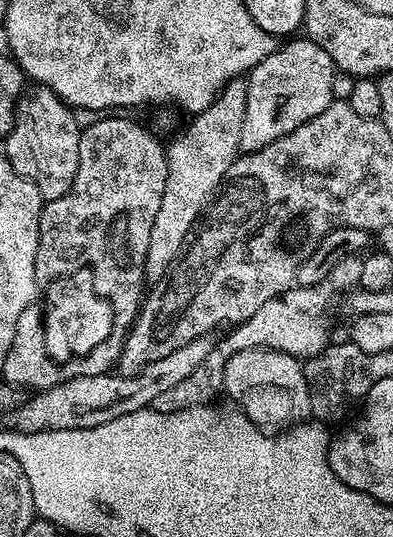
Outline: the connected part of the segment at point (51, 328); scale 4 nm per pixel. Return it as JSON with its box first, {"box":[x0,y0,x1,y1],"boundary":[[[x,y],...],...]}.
{"box":[43,266,113,365],"boundary":[[[89,266],[65,273],[46,286],[43,293],[43,316],[44,343],[48,355],[61,365],[99,349],[109,337],[113,322],[110,303],[98,295],[94,273]]]}

